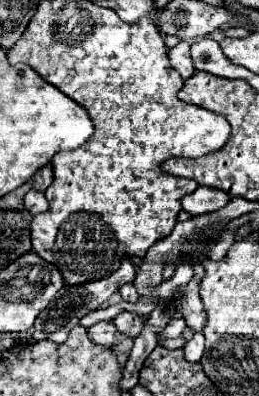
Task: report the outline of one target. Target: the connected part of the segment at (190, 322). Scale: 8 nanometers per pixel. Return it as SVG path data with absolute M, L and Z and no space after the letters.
M191 278L191 282L185 286L183 296L179 300L181 300L181 306L183 306L183 318L185 318L187 326L195 332L203 332L203 328L207 324L207 314L205 314L203 302L199 298L197 278Z

